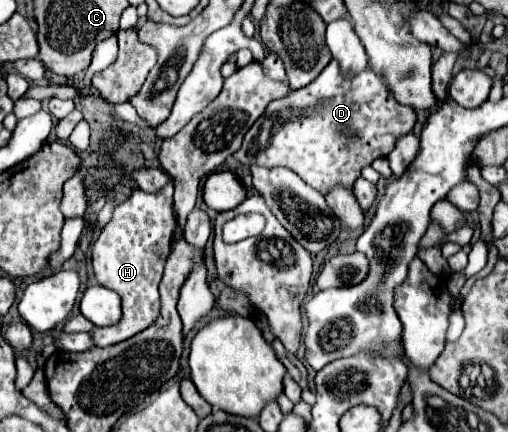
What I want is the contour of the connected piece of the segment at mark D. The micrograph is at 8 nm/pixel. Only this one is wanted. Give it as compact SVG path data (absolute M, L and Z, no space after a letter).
M335 59L319 73L315 81L311 81L307 87L301 87L297 91L289 91L283 99L271 101L267 111L255 121L251 131L247 131L245 141L241 149L235 153L237 161L243 165L267 165L267 167L287 167L295 171L299 177L303 177L311 187L321 191L323 195L337 183L345 187L353 187L355 179L361 175L361 169L365 165L371 165L377 157L385 157L391 153L391 147L395 147L395 141L413 131L413 125L417 121L415 109L399 105L395 95L391 95L387 81L367 65L363 73L355 75L353 79L343 77L339 71L339 63Z

